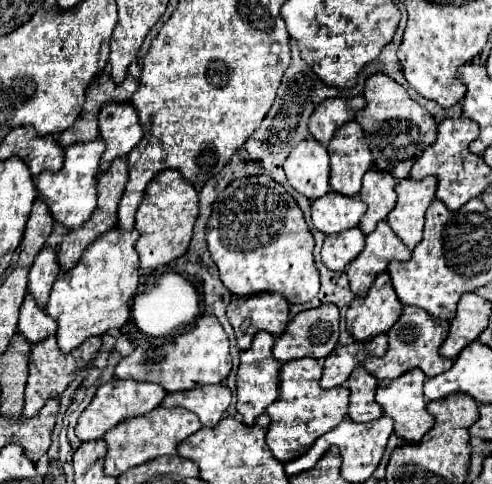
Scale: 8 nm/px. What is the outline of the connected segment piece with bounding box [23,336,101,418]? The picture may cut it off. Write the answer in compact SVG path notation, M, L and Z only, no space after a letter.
M49 336L47 340L43 340L43 344L35 344L31 354L29 354L29 380L27 380L27 386L25 386L23 416L33 418L33 416L37 416L37 412L45 406L45 402L49 398L59 398L63 394L63 390L67 388L67 384L77 376L77 372L91 364L91 360L99 352L99 348L101 348L99 336L93 336L81 348L77 348L75 352L69 352L69 354L59 352L55 336Z

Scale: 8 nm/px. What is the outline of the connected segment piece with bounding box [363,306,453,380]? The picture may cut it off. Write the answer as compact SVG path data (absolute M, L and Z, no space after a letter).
M405 306L403 314L401 314L401 320L397 320L397 324L391 326L391 330L387 332L387 338L389 338L387 354L381 356L381 358L367 358L363 362L363 366L377 380L399 378L401 374L409 372L411 368L421 368L429 378L433 378L437 374L443 374L453 366L453 360L439 354L439 346L447 338L447 332L449 332L449 322L447 320L433 318L429 312L425 312L417 306Z

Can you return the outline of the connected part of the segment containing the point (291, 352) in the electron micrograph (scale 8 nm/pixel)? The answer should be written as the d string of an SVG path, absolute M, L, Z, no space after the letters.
M321 304L319 308L297 314L289 322L287 330L275 340L273 356L281 362L289 362L291 358L303 358L303 356L319 360L331 354L331 350L337 346L337 338L339 338L339 308L335 308L335 304Z

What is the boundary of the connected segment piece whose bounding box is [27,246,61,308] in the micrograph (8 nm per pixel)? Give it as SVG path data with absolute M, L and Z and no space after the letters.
M45 246L35 256L35 264L29 272L29 284L27 284L27 290L35 296L35 300L39 302L41 308L45 308L45 304L47 304L51 286L53 286L55 278L59 276L59 272L61 272L61 268L59 268L57 252L53 248Z

